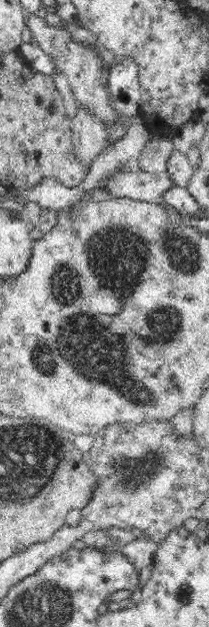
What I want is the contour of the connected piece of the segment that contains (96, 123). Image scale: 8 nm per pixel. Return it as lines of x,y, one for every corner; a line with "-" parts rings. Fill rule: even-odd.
80,106
75,116
70,119
70,123
74,160
88,173
96,156
108,145
108,133
98,118
90,116

